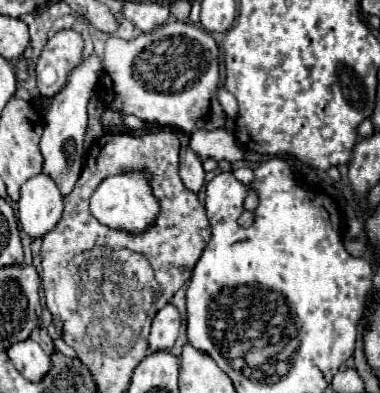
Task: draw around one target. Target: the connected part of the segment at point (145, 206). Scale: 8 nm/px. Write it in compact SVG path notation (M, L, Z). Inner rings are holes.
M132 170L104 178L90 198L90 212L100 224L112 230L124 230L128 234L146 232L156 224L156 216L160 214L160 202L152 196L152 174L148 170Z

